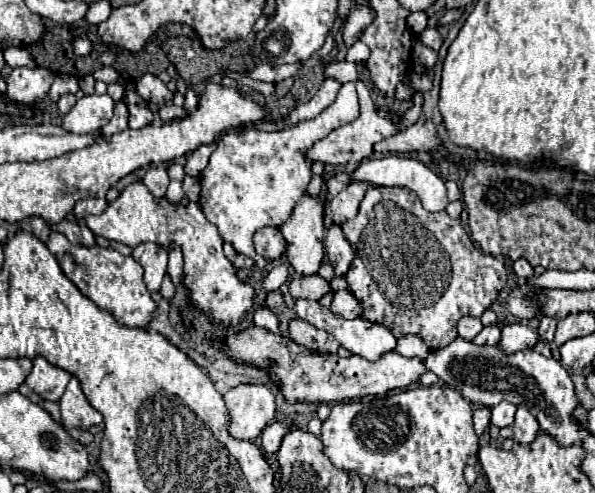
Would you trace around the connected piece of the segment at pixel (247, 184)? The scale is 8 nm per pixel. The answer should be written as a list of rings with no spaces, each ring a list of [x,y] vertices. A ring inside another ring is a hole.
[[[346,82],[342,84],[334,104],[322,110],[314,120],[306,120],[278,132],[228,130],[220,138],[216,152],[210,156],[206,170],[200,174],[202,192],[198,200],[202,212],[212,224],[216,224],[224,242],[230,242],[236,252],[254,258],[256,266],[264,268],[266,258],[254,252],[252,234],[264,226],[282,226],[288,220],[294,204],[304,194],[304,188],[312,178],[312,162],[306,160],[300,150],[310,148],[334,128],[354,122],[358,114],[356,86],[354,82]]]

